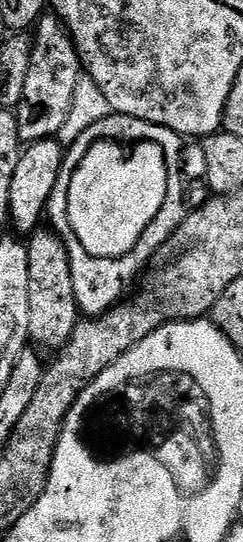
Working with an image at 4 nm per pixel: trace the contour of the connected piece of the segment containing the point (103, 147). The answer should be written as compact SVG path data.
M110 140L94 144L94 148L79 157L76 170L73 172L69 184L67 212L73 237L80 240L96 255L116 255L129 250L136 241L137 235L147 227L152 215L158 208L162 208L168 201L167 172L164 162L161 162L161 152L155 146L142 146L128 158L120 155L120 150Z

